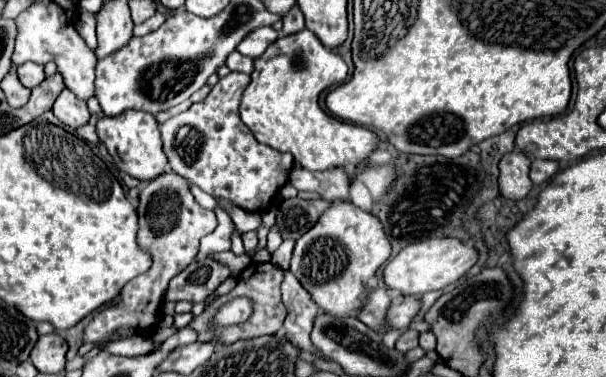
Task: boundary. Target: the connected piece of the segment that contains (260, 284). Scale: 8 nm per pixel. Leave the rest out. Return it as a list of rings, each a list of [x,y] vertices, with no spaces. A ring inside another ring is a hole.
[[[253,262],[253,264],[249,264],[241,274],[239,274],[239,278],[237,278],[237,286],[227,294],[227,296],[221,296],[221,298],[217,298],[215,300],[215,304],[223,304],[223,302],[227,302],[227,300],[233,300],[233,298],[239,298],[239,296],[247,296],[247,298],[251,298],[253,302],[255,302],[255,312],[253,312],[253,316],[249,318],[249,320],[245,320],[243,324],[237,324],[237,326],[231,326],[231,328],[219,328],[219,330],[215,330],[215,332],[207,332],[207,328],[205,328],[205,324],[207,324],[207,320],[215,314],[215,310],[217,310],[217,306],[215,304],[211,304],[201,316],[197,316],[197,318],[193,318],[193,322],[189,322],[189,328],[193,328],[195,332],[197,332],[197,340],[199,342],[207,342],[207,340],[213,340],[217,346],[219,344],[223,344],[223,346],[229,346],[229,344],[233,344],[233,342],[237,342],[237,340],[249,340],[249,338],[259,338],[259,336],[265,336],[265,334],[277,334],[279,330],[281,330],[281,326],[283,326],[283,320],[285,320],[285,316],[287,316],[287,310],[285,310],[285,306],[283,306],[283,302],[281,302],[281,280],[283,280],[283,270],[281,268],[277,268],[275,264],[271,264],[271,262]]]

